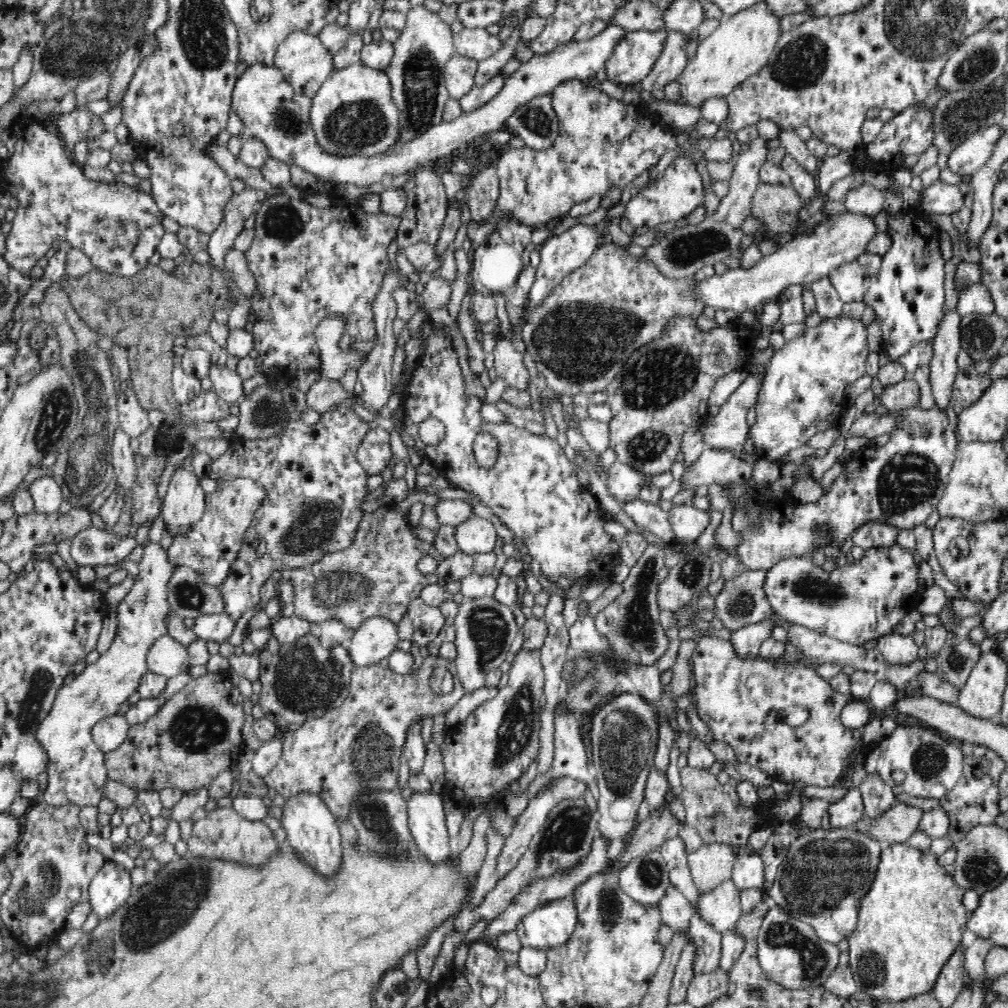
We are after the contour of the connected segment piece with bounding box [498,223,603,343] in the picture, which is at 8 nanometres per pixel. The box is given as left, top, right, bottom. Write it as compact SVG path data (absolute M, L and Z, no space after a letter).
M578 223L569 230L566 230L566 232L560 234L560 236L548 238L541 244L540 264L538 264L538 267L535 269L535 282L533 283L531 290L529 290L528 304L524 306L524 311L528 312L523 312L520 320L510 320L512 336L507 337L502 333L499 333L499 337L508 339L508 341L512 343L514 336L521 336L523 326L528 324L528 320L530 320L530 316L532 316L534 310L536 310L536 308L538 308L538 306L552 294L553 288L556 288L556 285L560 284L560 281L568 276L568 274L581 268L584 264L587 264L588 260L592 257L592 254L599 249L598 243L600 242L600 232L602 230L602 226L592 227Z

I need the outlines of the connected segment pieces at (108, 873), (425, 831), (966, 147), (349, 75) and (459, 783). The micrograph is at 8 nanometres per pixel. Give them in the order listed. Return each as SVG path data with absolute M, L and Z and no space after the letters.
M107 860L88 886L90 908L98 919L113 915L132 894L130 870Z
M416 792L407 800L409 829L418 850L432 865L450 858L454 840L448 836L442 799L435 793Z
M998 125L976 129L948 155L950 170L960 176L973 175L990 158L1000 132L1002 129Z
M362 64L334 70L312 99L309 120L324 152L340 157L371 157L399 143L401 116L393 103L391 82L385 70Z
M539 649L518 651L507 686L499 689L492 702L478 706L462 726L447 732L442 746L445 780L452 798L462 806L476 799L486 804L493 796L503 798L538 758L544 680Z

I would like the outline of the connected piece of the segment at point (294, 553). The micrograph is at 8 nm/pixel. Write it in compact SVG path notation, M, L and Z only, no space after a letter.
M347 405L321 414L315 425L304 424L302 420L291 420L280 436L265 441L244 440L233 433L229 439L230 448L224 452L219 463L224 464L232 476L259 482L267 495L248 530L244 532L242 546L236 560L232 562L228 576L220 584L225 613L232 620L238 620L244 612L260 604L260 588L274 570L282 572L284 569L302 568L314 564L325 554L347 549L352 544L360 522L366 516L362 504L368 496L366 487L369 475L358 462L357 448L368 430L368 423Z

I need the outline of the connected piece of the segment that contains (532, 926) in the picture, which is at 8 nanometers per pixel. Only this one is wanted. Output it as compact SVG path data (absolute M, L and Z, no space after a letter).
M572 895L550 900L524 915L516 932L524 947L544 949L559 947L568 942L577 923L577 908Z

